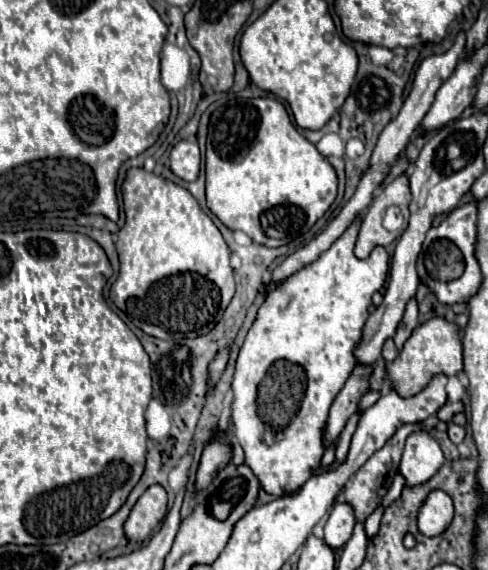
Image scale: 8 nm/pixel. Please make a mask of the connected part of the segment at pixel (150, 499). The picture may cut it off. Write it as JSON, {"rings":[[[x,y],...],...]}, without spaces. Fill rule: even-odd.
{"rings":[[[160,484],[150,486],[132,508],[128,522],[124,524],[126,536],[132,542],[142,542],[164,520],[168,506],[168,494]]]}

